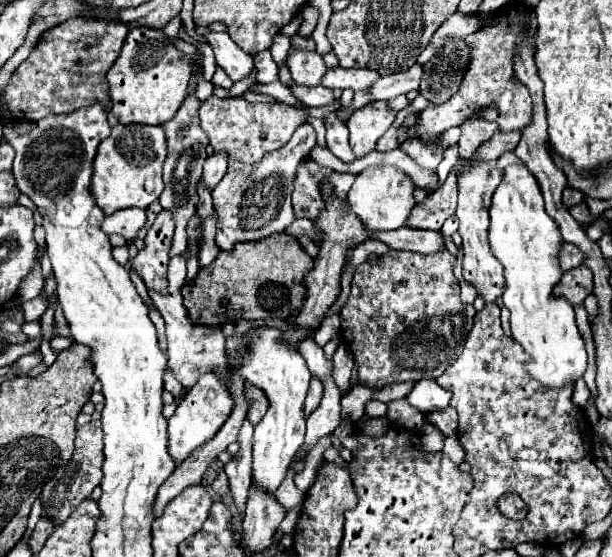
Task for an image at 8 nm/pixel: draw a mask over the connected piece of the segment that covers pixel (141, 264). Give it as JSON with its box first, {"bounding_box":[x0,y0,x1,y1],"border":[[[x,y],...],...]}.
{"bounding_box":[128,211,174,293],"border":[[[160,211],[156,215],[154,225],[148,229],[144,237],[144,247],[136,257],[128,261],[128,267],[140,275],[150,291],[168,293],[166,267],[170,259],[170,245],[174,235],[174,221],[168,211]]]}

